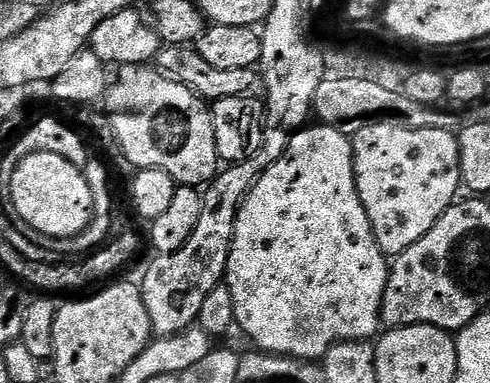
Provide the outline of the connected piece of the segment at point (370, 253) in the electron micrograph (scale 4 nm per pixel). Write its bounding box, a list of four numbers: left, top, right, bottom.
[224,124,390,361]

